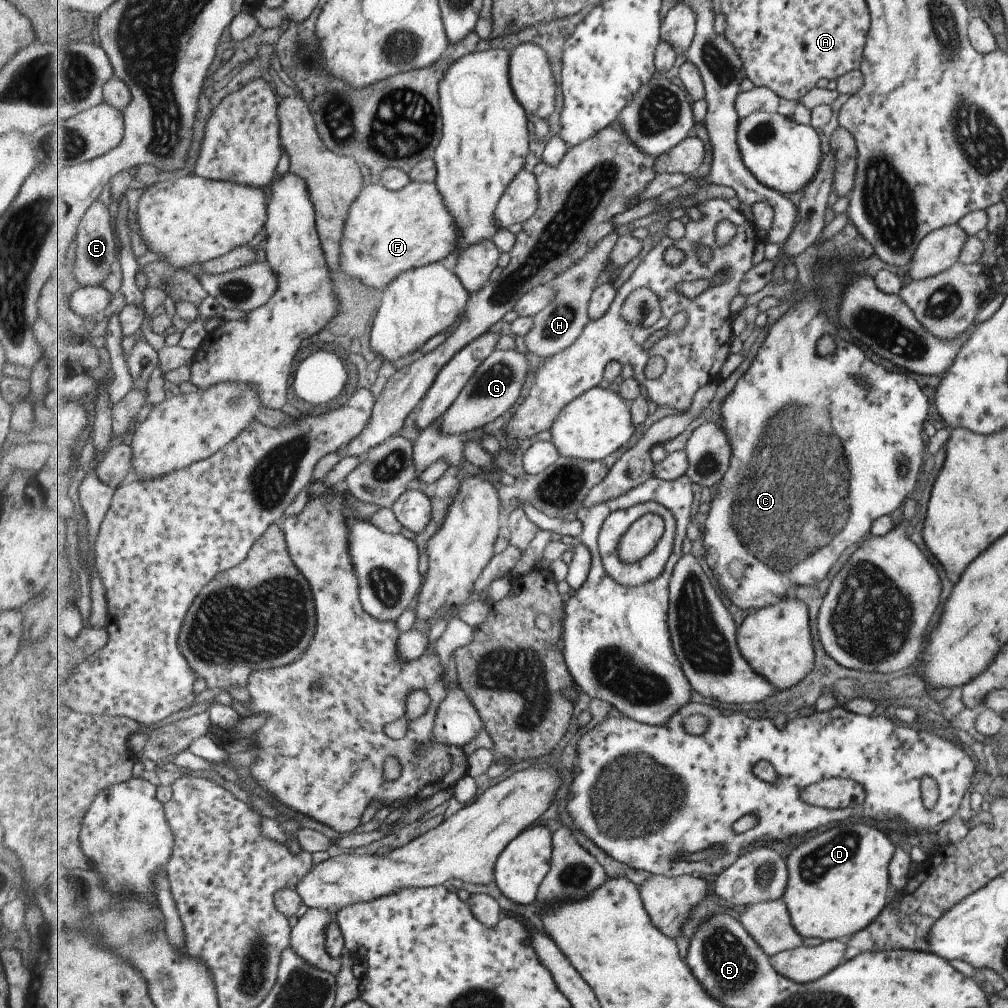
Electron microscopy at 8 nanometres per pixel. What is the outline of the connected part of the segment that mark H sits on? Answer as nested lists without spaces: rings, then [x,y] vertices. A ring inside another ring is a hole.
[[[613,231],[587,257],[575,263],[571,269],[565,271],[551,282],[558,290],[558,293],[555,300],[545,310],[533,317],[534,329],[523,338],[529,351],[541,356],[541,358],[551,358],[575,344],[575,341],[581,336],[582,330],[590,321],[588,308],[595,290],[595,284],[597,284],[597,278],[605,270],[610,254],[617,246],[619,239],[619,234]]]

